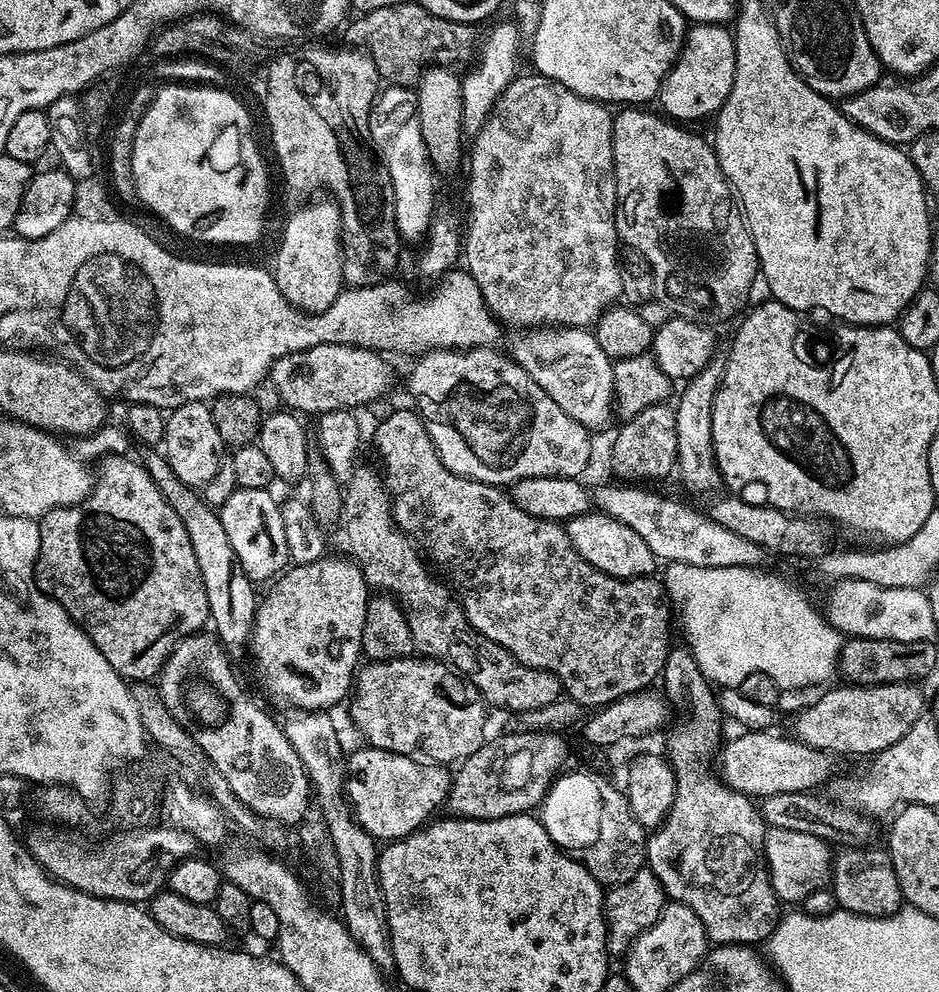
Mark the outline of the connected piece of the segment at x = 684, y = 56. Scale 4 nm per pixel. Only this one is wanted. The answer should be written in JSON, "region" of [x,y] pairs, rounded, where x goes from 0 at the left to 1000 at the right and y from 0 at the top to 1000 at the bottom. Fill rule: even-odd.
{"region":[[[738,23],[732,29],[728,47],[703,84],[701,105],[717,122],[750,121],[761,118],[782,87],[784,37],[772,25]]]}

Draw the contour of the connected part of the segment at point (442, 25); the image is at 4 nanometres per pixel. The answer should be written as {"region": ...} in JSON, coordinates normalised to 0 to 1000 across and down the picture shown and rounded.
{"region":[[[427,2],[424,6],[407,6],[403,10],[380,15],[380,20],[375,25],[372,23],[371,36],[376,45],[387,46],[392,55],[396,57],[398,67],[403,71],[406,82],[413,85],[433,85],[442,86],[447,80],[447,74],[453,68],[463,63],[469,67],[486,67],[489,60],[494,60],[498,56],[498,51],[504,51],[505,45],[509,40],[508,29],[502,24],[489,24],[475,18],[466,18],[458,14],[445,2]]]}

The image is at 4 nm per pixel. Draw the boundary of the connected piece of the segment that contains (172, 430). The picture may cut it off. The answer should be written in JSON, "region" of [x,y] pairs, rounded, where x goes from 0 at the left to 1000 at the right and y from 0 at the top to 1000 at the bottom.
{"region":[[[218,404],[198,405],[178,416],[175,424],[173,459],[181,468],[181,473],[199,491],[215,494],[219,490],[219,486],[224,486],[224,482],[228,482],[232,470],[240,467],[241,449],[236,446],[236,442],[228,429],[225,410]]]}

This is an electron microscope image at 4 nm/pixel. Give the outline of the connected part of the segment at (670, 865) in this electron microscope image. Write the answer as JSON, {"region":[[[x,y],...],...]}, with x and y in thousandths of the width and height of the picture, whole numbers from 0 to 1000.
{"region":[[[712,652],[705,678],[706,685],[706,697],[718,711],[719,717],[721,714],[728,721],[728,727],[710,739],[712,742],[709,762],[716,775],[720,777],[718,813],[714,815],[714,821],[706,831],[689,844],[688,874],[694,878],[696,885],[701,885],[701,889],[705,889],[707,902],[712,908],[735,913],[735,917],[743,921],[759,953],[808,953],[808,948],[809,951],[817,949],[818,943],[824,939],[833,922],[833,908],[824,901],[824,893],[818,884],[818,873],[814,870],[814,826],[810,825],[802,803],[783,798],[766,781],[758,779],[757,782],[745,767],[745,762],[761,763],[768,753],[766,726],[769,726],[769,719],[759,691],[748,679],[734,653]]]}

